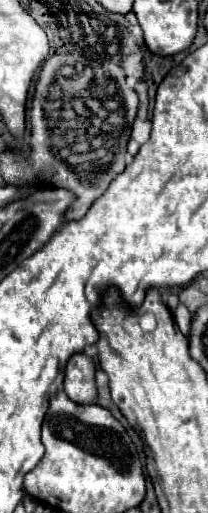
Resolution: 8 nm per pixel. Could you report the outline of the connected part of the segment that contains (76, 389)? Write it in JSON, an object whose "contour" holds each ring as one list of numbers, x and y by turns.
{"contour":[[84,353,74,355,74,359,68,361,68,377,64,379,64,391,68,393,68,397,82,405,94,403,98,397,94,375,96,375,94,359]]}

